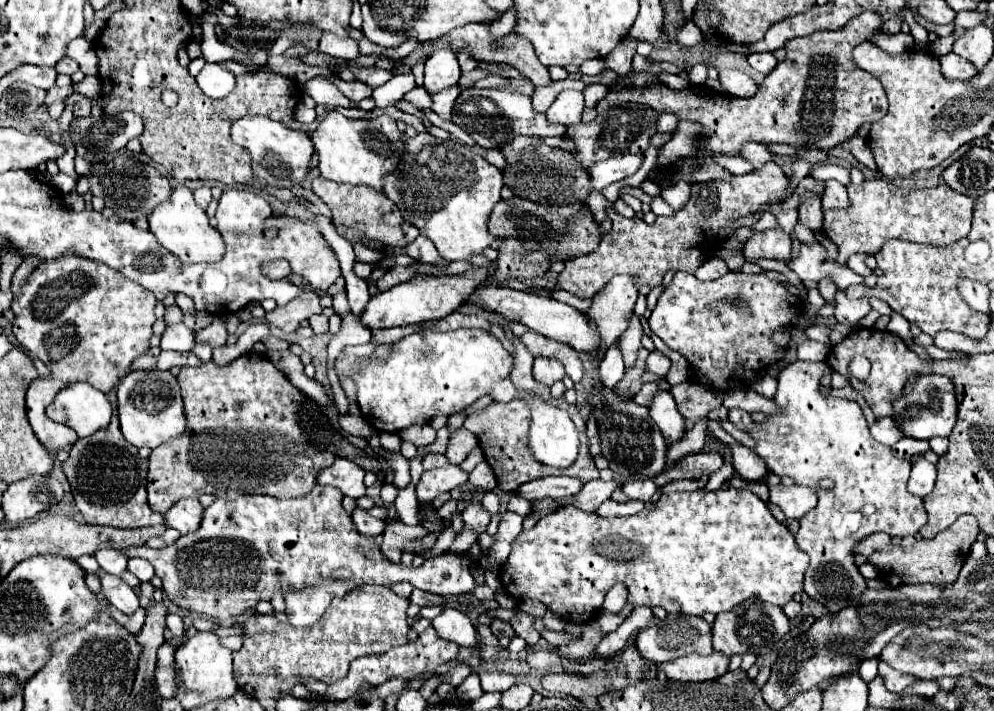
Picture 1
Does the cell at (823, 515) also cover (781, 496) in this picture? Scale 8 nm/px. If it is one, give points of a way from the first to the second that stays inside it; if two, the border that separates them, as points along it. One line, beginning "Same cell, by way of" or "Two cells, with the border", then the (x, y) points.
Two cells, with the border (796, 484), (805, 487), (810, 487), (818, 496), (817, 506), (811, 511), (809, 511), (807, 514), (805, 514), (799, 520)

